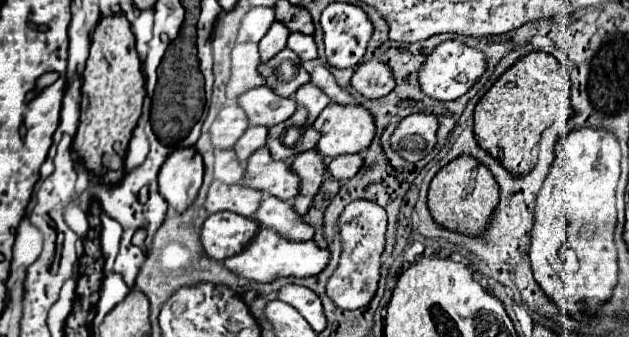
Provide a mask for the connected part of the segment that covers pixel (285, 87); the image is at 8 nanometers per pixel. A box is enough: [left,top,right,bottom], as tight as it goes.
[258,49,310,97]

